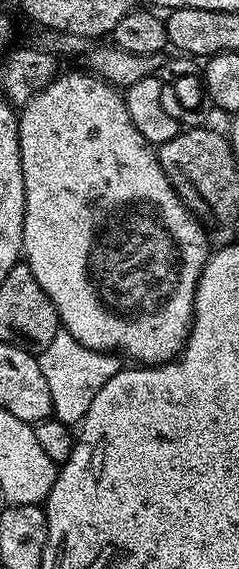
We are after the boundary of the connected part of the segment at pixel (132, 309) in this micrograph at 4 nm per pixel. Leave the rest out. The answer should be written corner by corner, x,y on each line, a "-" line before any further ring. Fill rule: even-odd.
88,71
69,72
66,76
64,73
58,75
57,79
51,81
37,96
31,97
29,103
20,109
17,129
25,187
25,217
21,243
23,256
31,274
35,274
35,282
39,282
47,298
51,298
57,317
61,320
61,328
91,350
120,354
122,357
130,356
133,359
130,361
141,366
168,364
176,360
181,355
191,331
197,284
201,281
201,272
211,255
211,237
204,223
191,211
190,205
177,195
163,166
157,160
154,145
147,143
143,134
135,130
131,114
127,114
124,95
113,85
106,84
100,76
94,76

